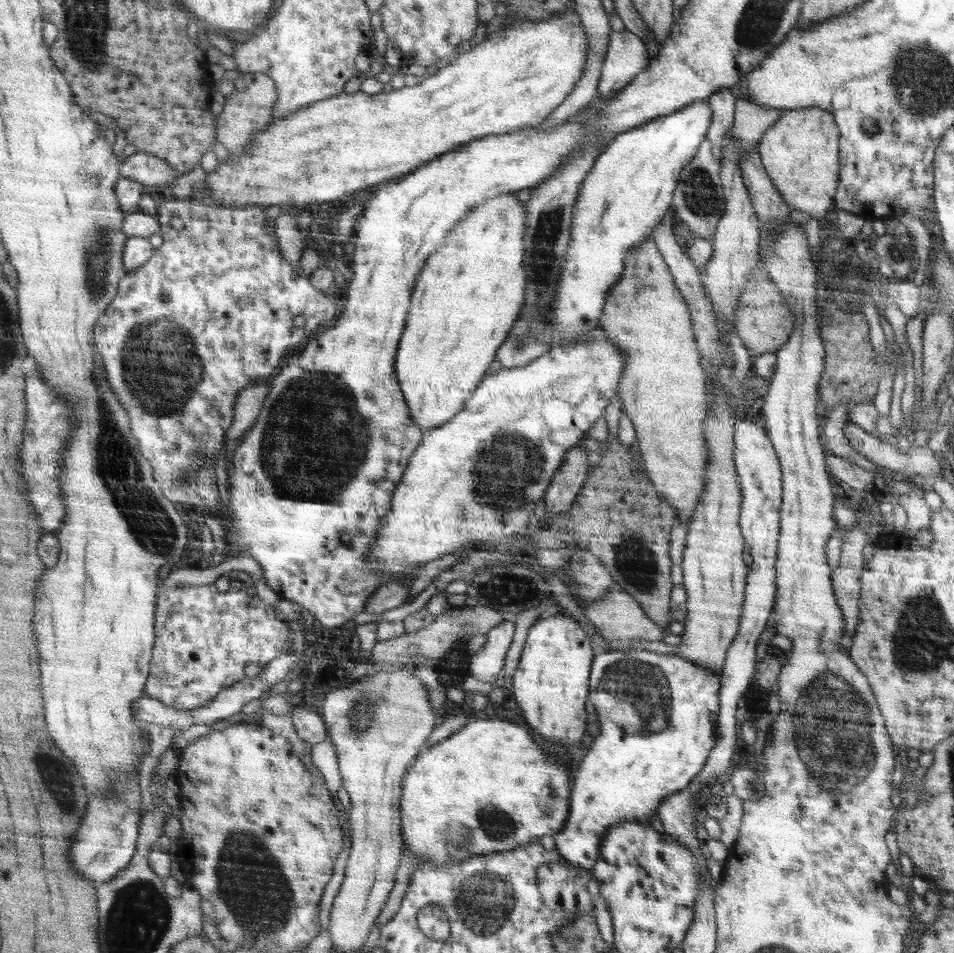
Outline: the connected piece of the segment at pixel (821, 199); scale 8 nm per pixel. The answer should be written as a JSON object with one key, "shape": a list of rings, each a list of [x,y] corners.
{"shape":[[[819,108],[785,110],[765,132],[757,154],[771,184],[791,210],[821,220],[837,184],[837,126],[835,118]]]}

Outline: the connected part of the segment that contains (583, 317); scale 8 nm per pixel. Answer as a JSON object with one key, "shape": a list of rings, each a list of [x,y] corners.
{"shape":[[[703,98],[677,112],[657,116],[647,124],[629,128],[627,132],[621,132],[607,142],[599,160],[595,160],[595,168],[591,168],[589,176],[581,184],[581,196],[575,202],[575,220],[571,224],[571,248],[567,248],[565,254],[567,262],[563,264],[563,274],[559,278],[559,296],[555,304],[557,334],[553,346],[565,342],[579,342],[579,336],[595,326],[597,316],[605,306],[605,298],[609,294],[607,290],[619,280],[619,272],[623,272],[623,258],[633,246],[641,244],[647,236],[651,236],[653,228],[667,214],[667,206],[673,204],[671,194],[675,194],[681,172],[683,168],[687,168],[687,164],[691,164],[691,160],[695,160],[699,146],[707,138],[711,120],[711,100]]]}

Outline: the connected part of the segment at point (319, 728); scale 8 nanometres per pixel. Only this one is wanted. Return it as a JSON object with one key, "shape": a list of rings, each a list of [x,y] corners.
{"shape":[[[295,706],[291,710],[291,718],[293,718],[293,726],[297,730],[297,736],[309,744],[311,748],[329,740],[329,734],[327,734],[327,726],[323,722],[323,716],[311,712],[309,708],[305,706]]]}

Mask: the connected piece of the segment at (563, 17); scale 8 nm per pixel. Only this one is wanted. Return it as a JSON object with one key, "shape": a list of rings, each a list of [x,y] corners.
{"shape":[[[561,12],[557,18],[539,24],[505,24],[499,32],[489,34],[477,48],[453,56],[449,66],[427,76],[427,80],[413,88],[377,96],[361,90],[355,94],[339,94],[305,106],[285,118],[275,118],[269,128],[253,136],[243,154],[231,152],[225,162],[219,162],[213,172],[207,172],[203,180],[203,202],[223,210],[275,204],[315,208],[315,204],[329,204],[331,200],[377,186],[389,178],[413,174],[443,154],[455,152],[471,142],[515,134],[543,124],[581,80],[585,64],[587,36],[575,12]]]}

